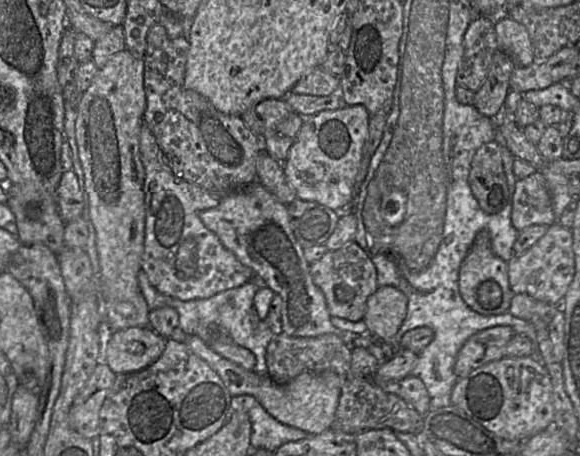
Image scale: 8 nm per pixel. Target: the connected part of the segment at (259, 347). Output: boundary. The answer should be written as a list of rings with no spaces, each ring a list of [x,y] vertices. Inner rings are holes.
[[[141,269],[137,273],[138,285],[149,310],[169,306],[178,313],[178,327],[189,335],[196,335],[198,327],[216,326],[215,332],[227,335],[232,341],[248,349],[256,358],[255,371],[267,375],[266,350],[270,341],[275,337],[275,332],[265,322],[260,320],[253,307],[253,298],[260,289],[252,279],[242,286],[225,290],[207,299],[193,299],[182,301],[159,293],[149,282],[148,277]]]

